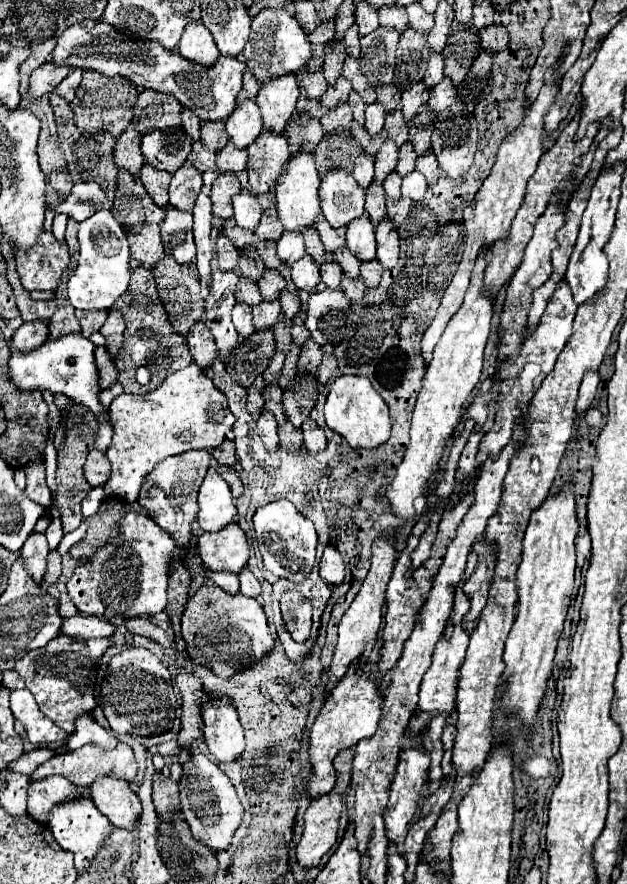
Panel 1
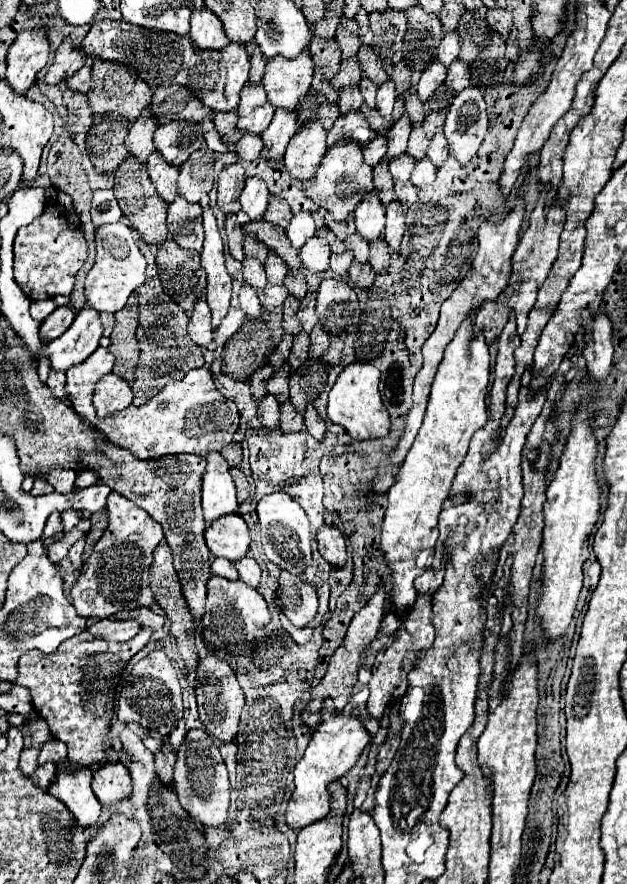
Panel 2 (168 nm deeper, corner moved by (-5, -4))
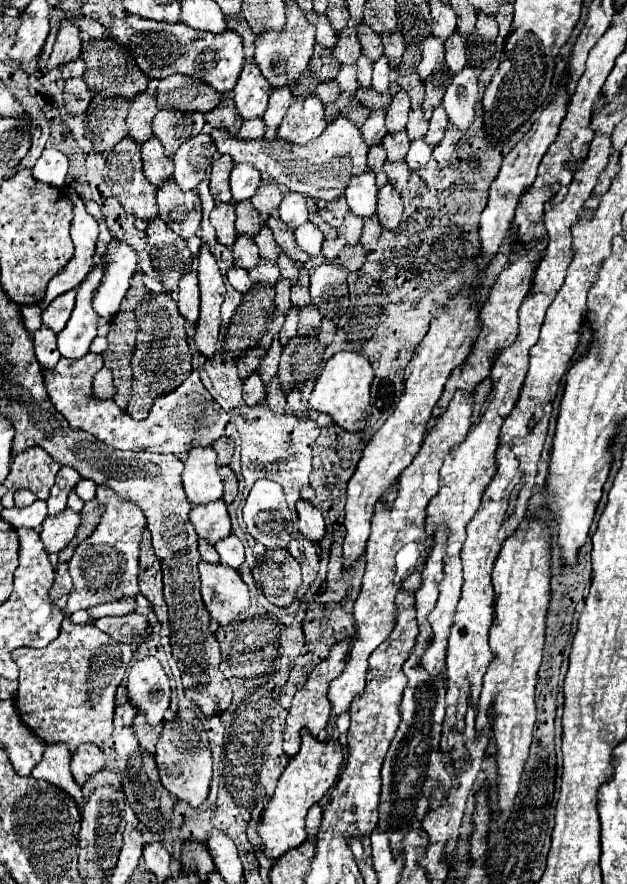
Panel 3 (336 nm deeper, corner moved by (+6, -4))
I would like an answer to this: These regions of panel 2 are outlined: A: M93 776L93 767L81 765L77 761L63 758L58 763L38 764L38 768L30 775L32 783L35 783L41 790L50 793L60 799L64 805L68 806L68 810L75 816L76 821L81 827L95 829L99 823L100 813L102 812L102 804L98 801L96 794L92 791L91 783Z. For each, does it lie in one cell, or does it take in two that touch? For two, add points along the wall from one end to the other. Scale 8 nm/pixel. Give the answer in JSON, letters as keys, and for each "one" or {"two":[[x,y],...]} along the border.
{"A":{"two":[[55,764],[55,775],[47,787],[47,791]]}}

